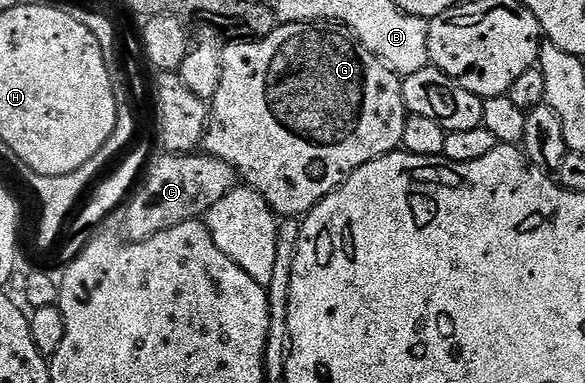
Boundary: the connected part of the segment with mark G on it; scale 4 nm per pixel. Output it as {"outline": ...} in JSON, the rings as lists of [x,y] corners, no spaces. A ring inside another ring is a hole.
{"outline":[[[305,21],[304,23],[288,23],[279,25],[266,37],[257,39],[238,39],[235,45],[221,50],[222,74],[220,85],[216,87],[216,95],[208,105],[208,124],[206,134],[202,137],[201,148],[216,159],[224,159],[233,167],[235,174],[242,177],[249,188],[254,189],[270,204],[274,214],[282,219],[298,219],[315,209],[336,187],[340,187],[364,163],[372,163],[372,159],[383,157],[385,153],[395,152],[404,139],[404,123],[407,119],[406,104],[402,98],[402,83],[398,74],[393,73],[372,51],[365,49],[359,41],[355,41],[349,32],[326,23]]]}

